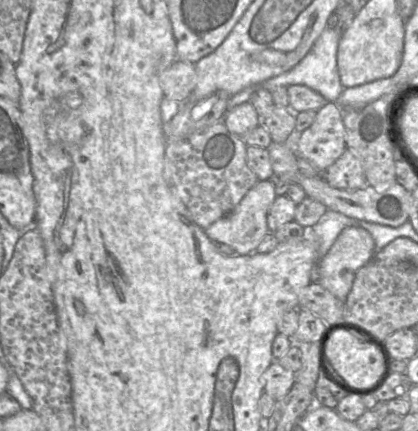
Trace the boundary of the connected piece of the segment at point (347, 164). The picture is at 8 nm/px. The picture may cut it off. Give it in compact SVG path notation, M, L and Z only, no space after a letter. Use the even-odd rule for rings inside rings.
M348 149L322 171L322 177L338 189L356 190L368 185L360 160Z

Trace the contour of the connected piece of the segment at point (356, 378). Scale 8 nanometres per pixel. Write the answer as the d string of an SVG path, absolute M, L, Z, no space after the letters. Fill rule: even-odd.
M339 329L331 335L326 345L326 354L333 367L354 387L372 387L384 371L385 359L378 348L357 339L346 330Z

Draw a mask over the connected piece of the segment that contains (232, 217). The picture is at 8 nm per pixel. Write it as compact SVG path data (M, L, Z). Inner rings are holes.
M259 180L230 213L205 229L206 235L212 241L218 241L232 247L240 255L255 252L265 235L270 232L267 225L267 215L276 197L274 180Z

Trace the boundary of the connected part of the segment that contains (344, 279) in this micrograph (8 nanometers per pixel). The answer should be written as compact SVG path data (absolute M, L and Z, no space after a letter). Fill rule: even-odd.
M362 227L345 228L319 261L319 283L345 302L356 273L375 253L374 239L367 230Z

